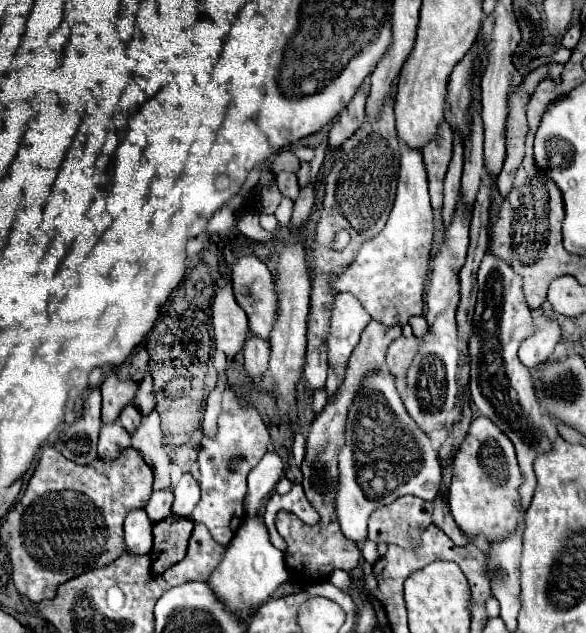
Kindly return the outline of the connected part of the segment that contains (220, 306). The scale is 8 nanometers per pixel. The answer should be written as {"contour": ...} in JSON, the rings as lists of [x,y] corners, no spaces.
{"contour":[[[231,285],[219,287],[213,301],[213,329],[215,345],[225,353],[227,361],[233,361],[243,351],[243,341],[247,339],[247,315],[237,305]]]}

